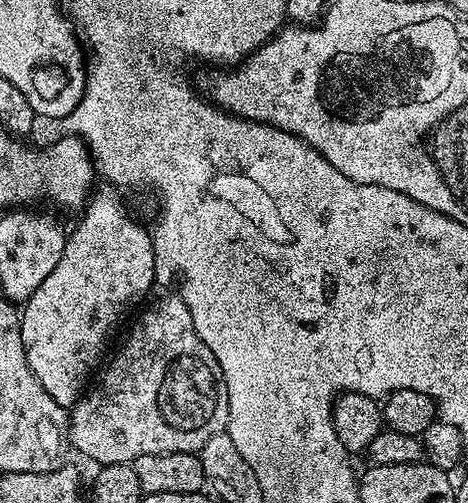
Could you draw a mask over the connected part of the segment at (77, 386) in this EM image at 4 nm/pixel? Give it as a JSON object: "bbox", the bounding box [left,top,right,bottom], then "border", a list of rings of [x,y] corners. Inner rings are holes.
{"bbox":[20,189,156,409],"border":[[[106,189],[110,191],[95,190],[90,198],[86,200],[81,208],[82,216],[78,219],[78,224],[73,228],[69,228],[66,236],[66,244],[64,245],[64,253],[60,253],[60,261],[56,261],[56,269],[52,269],[52,273],[48,273],[48,277],[44,277],[44,281],[40,284],[40,289],[36,289],[36,293],[32,293],[32,297],[21,308],[20,318],[22,321],[22,340],[24,341],[24,353],[28,365],[32,369],[32,373],[36,377],[36,381],[40,381],[40,385],[44,385],[44,389],[48,393],[48,397],[52,397],[52,401],[56,401],[62,407],[70,409],[74,404],[82,398],[84,388],[87,386],[86,378],[90,374],[95,374],[96,368],[99,366],[98,358],[102,355],[102,350],[106,347],[106,338],[110,335],[110,330],[118,323],[118,318],[133,305],[137,299],[142,299],[150,291],[150,286],[155,286],[156,276],[154,273],[154,241],[149,230],[146,231],[130,216],[130,211],[126,208],[126,203],[122,200],[123,192],[118,189]]]}

